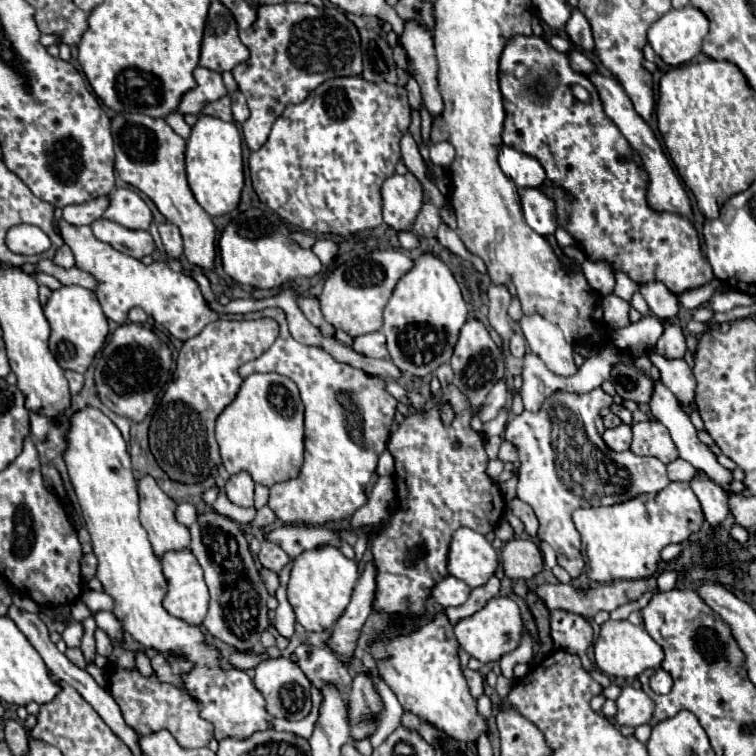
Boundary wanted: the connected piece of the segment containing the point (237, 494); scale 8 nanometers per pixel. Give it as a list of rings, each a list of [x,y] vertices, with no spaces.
[[[240,471],[236,475],[230,475],[224,489],[226,489],[228,499],[234,505],[240,505],[240,507],[252,507],[254,505],[254,481],[252,481],[250,473]]]

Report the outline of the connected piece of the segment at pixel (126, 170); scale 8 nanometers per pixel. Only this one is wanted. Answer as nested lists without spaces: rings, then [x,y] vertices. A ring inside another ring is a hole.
[[[116,113],[110,125],[116,151],[116,171],[120,179],[150,197],[158,211],[166,217],[166,221],[180,229],[184,239],[184,255],[190,263],[204,269],[212,269],[216,255],[216,227],[210,215],[198,205],[188,187],[184,171],[186,141],[176,135],[164,119],[146,117],[144,113]]]

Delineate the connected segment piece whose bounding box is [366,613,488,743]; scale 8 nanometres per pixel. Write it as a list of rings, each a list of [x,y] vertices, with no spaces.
[[[434,613],[428,625],[420,625],[412,633],[398,635],[394,639],[380,633],[378,639],[366,647],[366,651],[376,659],[380,677],[396,693],[404,709],[420,715],[450,737],[466,743],[476,741],[480,733],[488,731],[488,725],[478,715],[476,701],[472,699],[462,675],[458,663],[458,641],[444,613]]]

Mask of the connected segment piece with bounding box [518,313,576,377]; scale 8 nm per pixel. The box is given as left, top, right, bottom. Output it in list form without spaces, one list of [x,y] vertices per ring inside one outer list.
[[[540,313],[522,315],[518,325],[530,345],[530,351],[536,353],[552,373],[564,377],[576,373],[572,345],[566,343],[558,325],[546,321]]]

